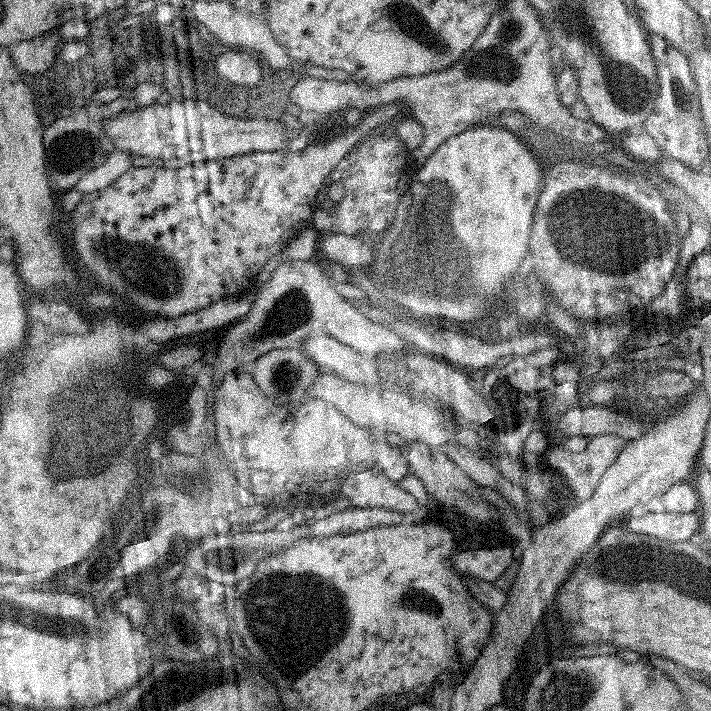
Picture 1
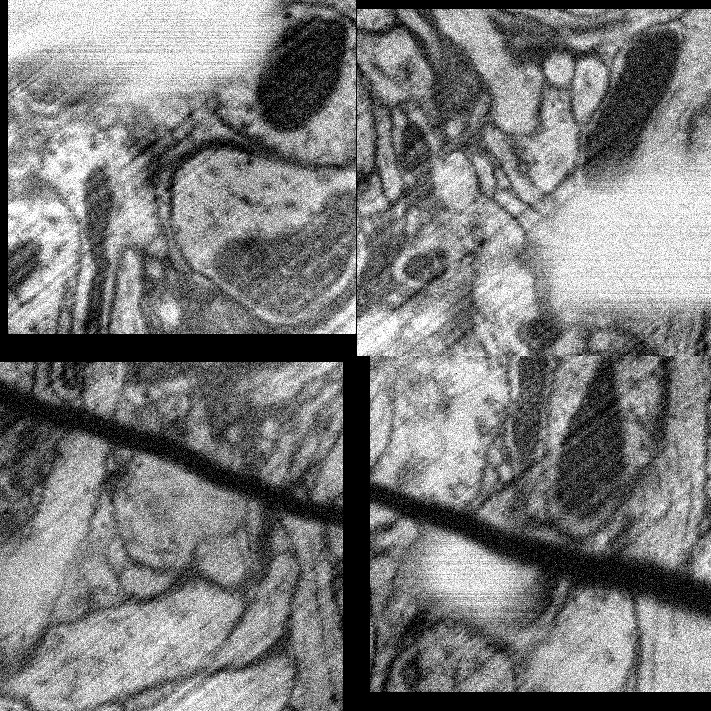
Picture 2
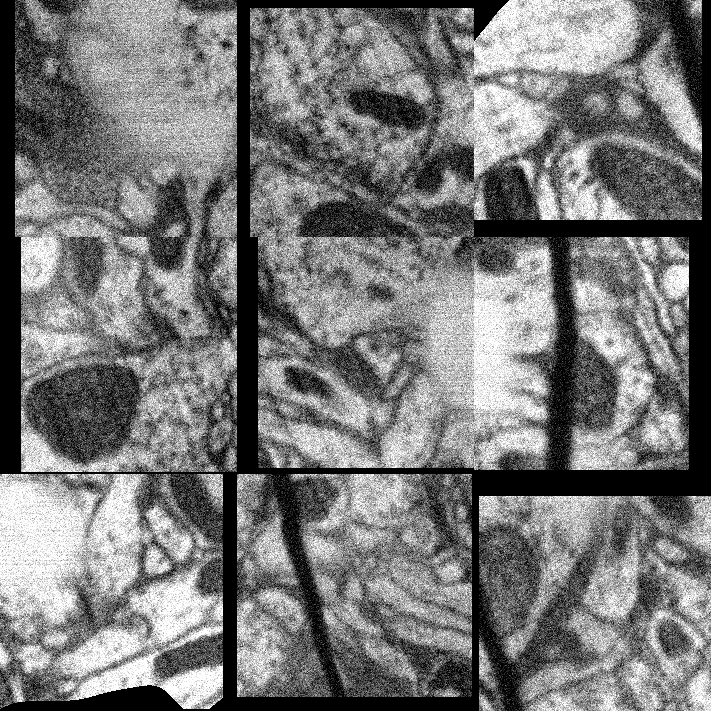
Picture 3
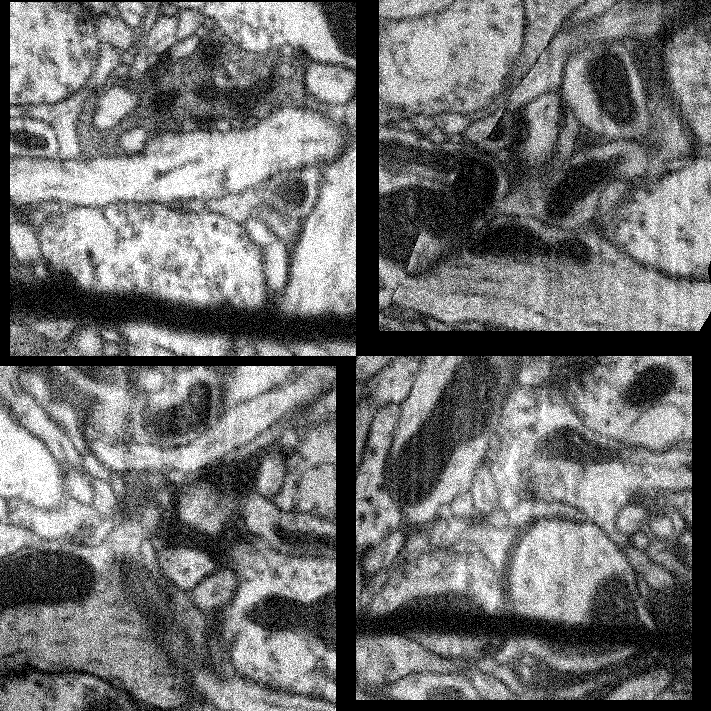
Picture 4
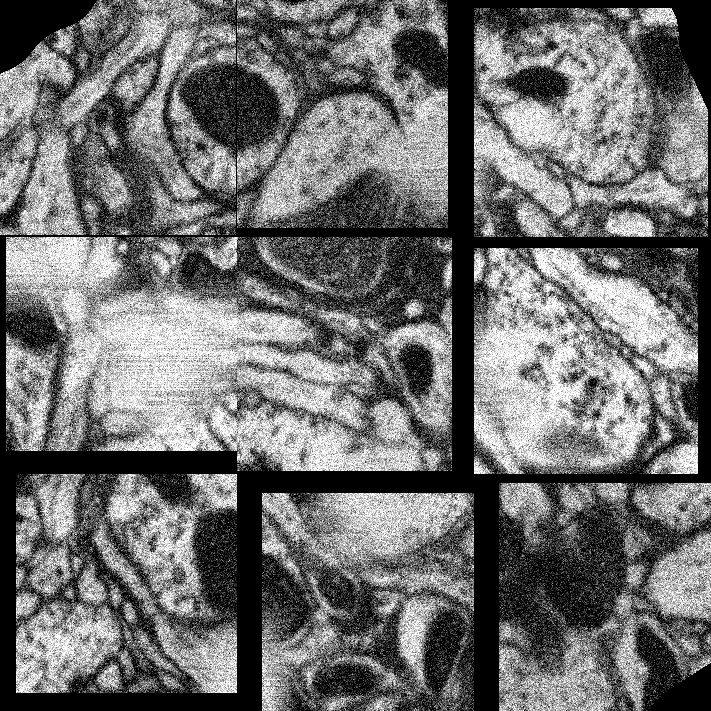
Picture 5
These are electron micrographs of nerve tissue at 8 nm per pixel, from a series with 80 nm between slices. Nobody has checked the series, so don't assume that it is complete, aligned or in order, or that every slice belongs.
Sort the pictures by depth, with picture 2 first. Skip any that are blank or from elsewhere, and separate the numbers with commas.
2, 4, 5, 1, 3

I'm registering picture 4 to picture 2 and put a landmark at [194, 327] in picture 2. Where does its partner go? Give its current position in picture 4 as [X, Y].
[685, 576]

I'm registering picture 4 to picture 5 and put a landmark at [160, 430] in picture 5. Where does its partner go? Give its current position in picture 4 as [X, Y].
[235, 577]

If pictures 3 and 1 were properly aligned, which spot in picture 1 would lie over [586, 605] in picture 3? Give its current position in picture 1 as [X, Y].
[165, 498]

